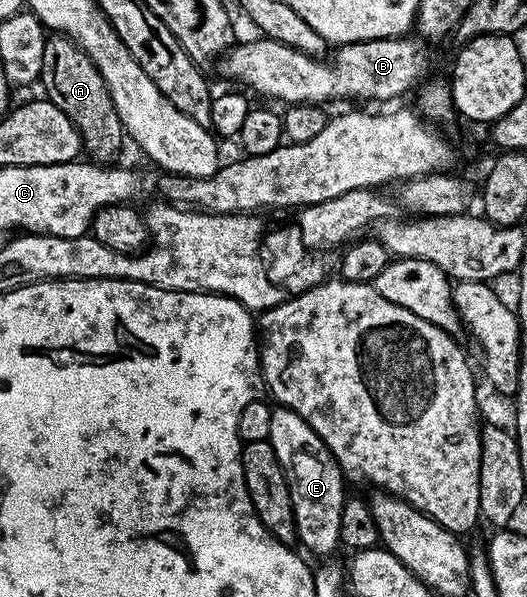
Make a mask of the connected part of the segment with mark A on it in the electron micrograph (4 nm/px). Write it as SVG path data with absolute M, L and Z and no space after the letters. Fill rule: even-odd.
M68 38L46 39L45 53L43 54L43 70L41 71L39 84L40 87L45 87L44 95L49 101L55 106L59 106L59 110L63 110L63 114L67 114L67 118L71 118L71 122L75 122L75 126L81 132L81 142L84 151L86 153L90 152L93 155L90 157L102 166L116 161L113 159L120 154L121 143L126 143L127 140L125 127L122 126L119 114L115 110L115 102L107 90L107 82L103 80L103 74L99 74L99 70L93 64L91 58L78 44L73 43Z

